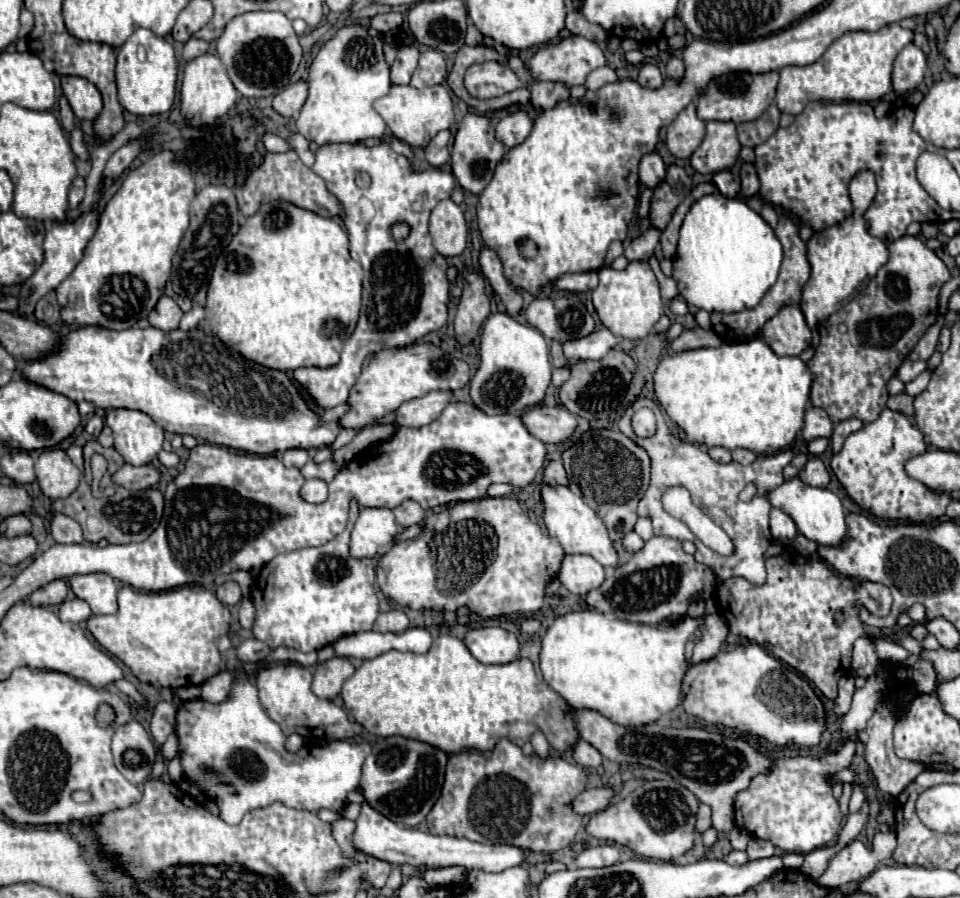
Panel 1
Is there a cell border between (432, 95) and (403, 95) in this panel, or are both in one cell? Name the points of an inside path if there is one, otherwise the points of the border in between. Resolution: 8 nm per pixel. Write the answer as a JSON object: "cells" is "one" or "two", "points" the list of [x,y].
{"cells":"one","points":[[419,108]]}

